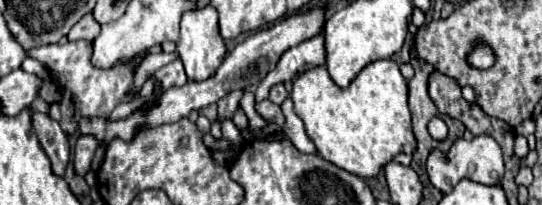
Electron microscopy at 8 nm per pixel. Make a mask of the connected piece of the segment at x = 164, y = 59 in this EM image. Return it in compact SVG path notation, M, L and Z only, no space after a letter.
M164 52L148 54L135 72L133 87L128 94L133 97L138 96L149 75L154 74L156 71L172 62L177 57L176 52L170 54Z

